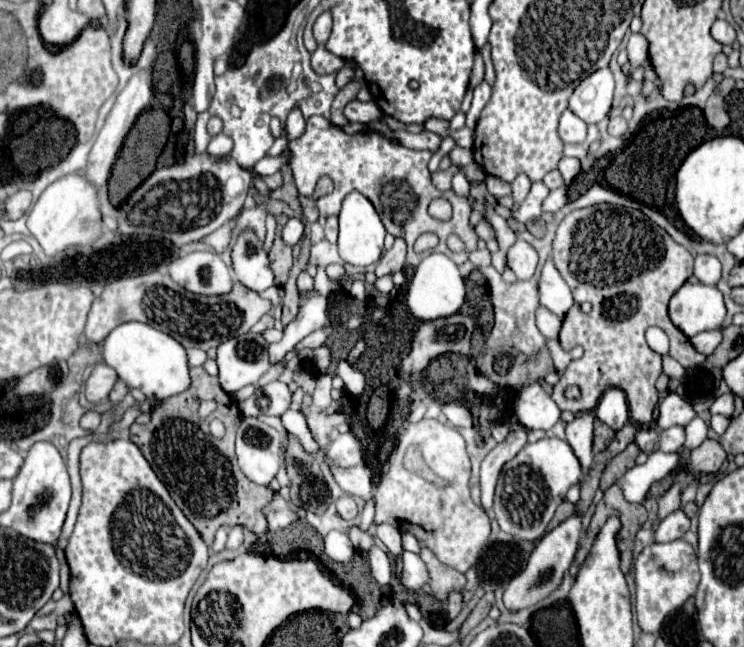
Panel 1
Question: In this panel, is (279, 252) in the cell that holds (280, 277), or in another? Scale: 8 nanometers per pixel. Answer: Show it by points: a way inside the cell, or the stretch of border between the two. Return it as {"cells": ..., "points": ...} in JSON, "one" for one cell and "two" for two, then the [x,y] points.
{"cells":"one","points":[[281,265]]}

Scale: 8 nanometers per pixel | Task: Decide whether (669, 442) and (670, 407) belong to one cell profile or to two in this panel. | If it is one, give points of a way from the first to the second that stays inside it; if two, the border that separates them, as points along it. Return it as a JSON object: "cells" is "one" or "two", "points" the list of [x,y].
{"cells":"two","points":[[658,431],[663,431],[664,429],[669,429],[670,427],[675,426],[684,427]]}

